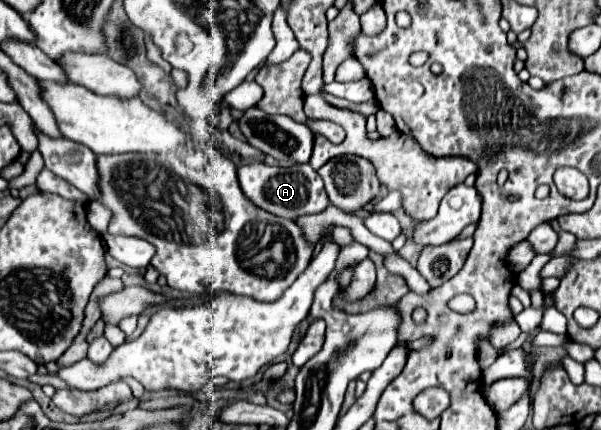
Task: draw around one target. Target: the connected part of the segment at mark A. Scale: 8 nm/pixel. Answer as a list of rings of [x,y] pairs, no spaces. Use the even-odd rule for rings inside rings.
[[[254,162],[238,170],[238,182],[246,198],[250,198],[258,208],[282,218],[294,220],[294,216],[322,212],[324,208],[330,206],[330,200],[324,190],[324,182],[310,164],[294,164],[288,168],[278,168],[278,166]]]

